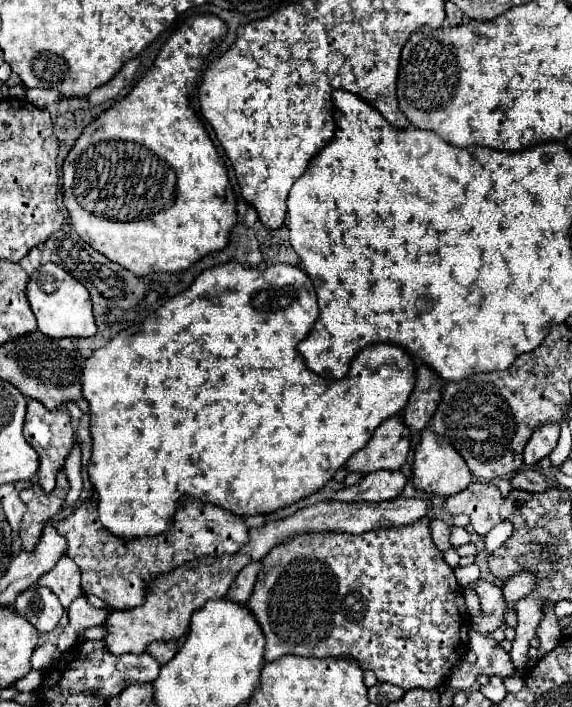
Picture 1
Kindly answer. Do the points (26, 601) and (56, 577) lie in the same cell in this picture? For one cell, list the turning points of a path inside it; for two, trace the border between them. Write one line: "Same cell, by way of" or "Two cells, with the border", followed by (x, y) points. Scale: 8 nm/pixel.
Two cells, with the border (36, 584), (40, 587), (50, 588), (59, 597), (60, 603), (63, 605), (63, 608), (66, 609)

